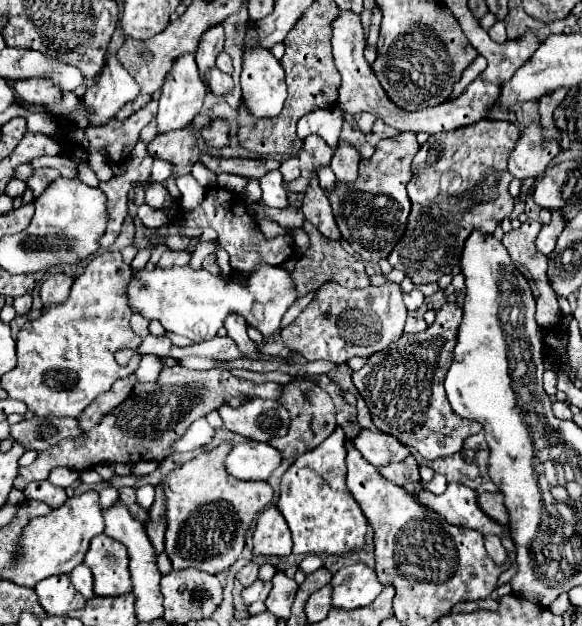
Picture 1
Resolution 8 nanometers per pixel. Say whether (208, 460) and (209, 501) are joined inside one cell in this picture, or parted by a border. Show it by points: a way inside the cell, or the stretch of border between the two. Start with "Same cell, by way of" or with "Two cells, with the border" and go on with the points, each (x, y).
Same cell, by way of (206, 481)

